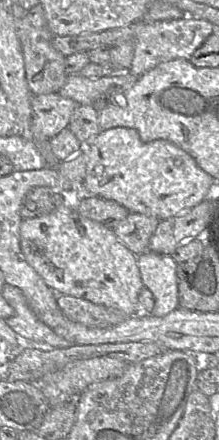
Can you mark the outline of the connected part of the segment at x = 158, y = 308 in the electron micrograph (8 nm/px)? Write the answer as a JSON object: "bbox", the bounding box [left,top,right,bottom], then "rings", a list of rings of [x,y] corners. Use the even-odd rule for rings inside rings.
{"bbox":[137,251,179,317],"rings":[[[146,251],[137,255],[137,264],[143,284],[155,298],[151,315],[162,317],[179,307],[177,262],[171,255]]]}

